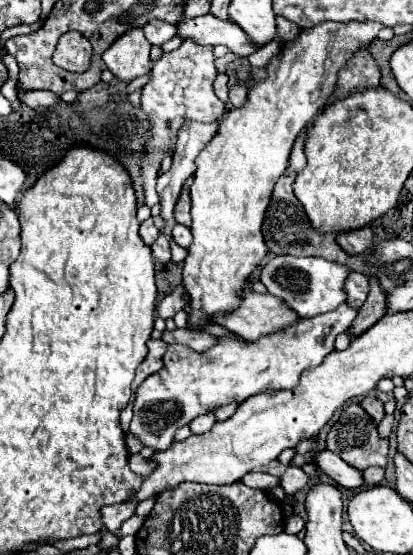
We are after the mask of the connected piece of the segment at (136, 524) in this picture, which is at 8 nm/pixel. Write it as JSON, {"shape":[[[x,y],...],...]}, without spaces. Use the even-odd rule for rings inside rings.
{"shape":[[[130,517],[130,519],[126,519],[126,521],[120,525],[120,535],[122,535],[122,537],[124,537],[124,535],[136,535],[138,529],[140,529],[140,525],[142,525],[142,519],[140,519],[140,517]]]}

